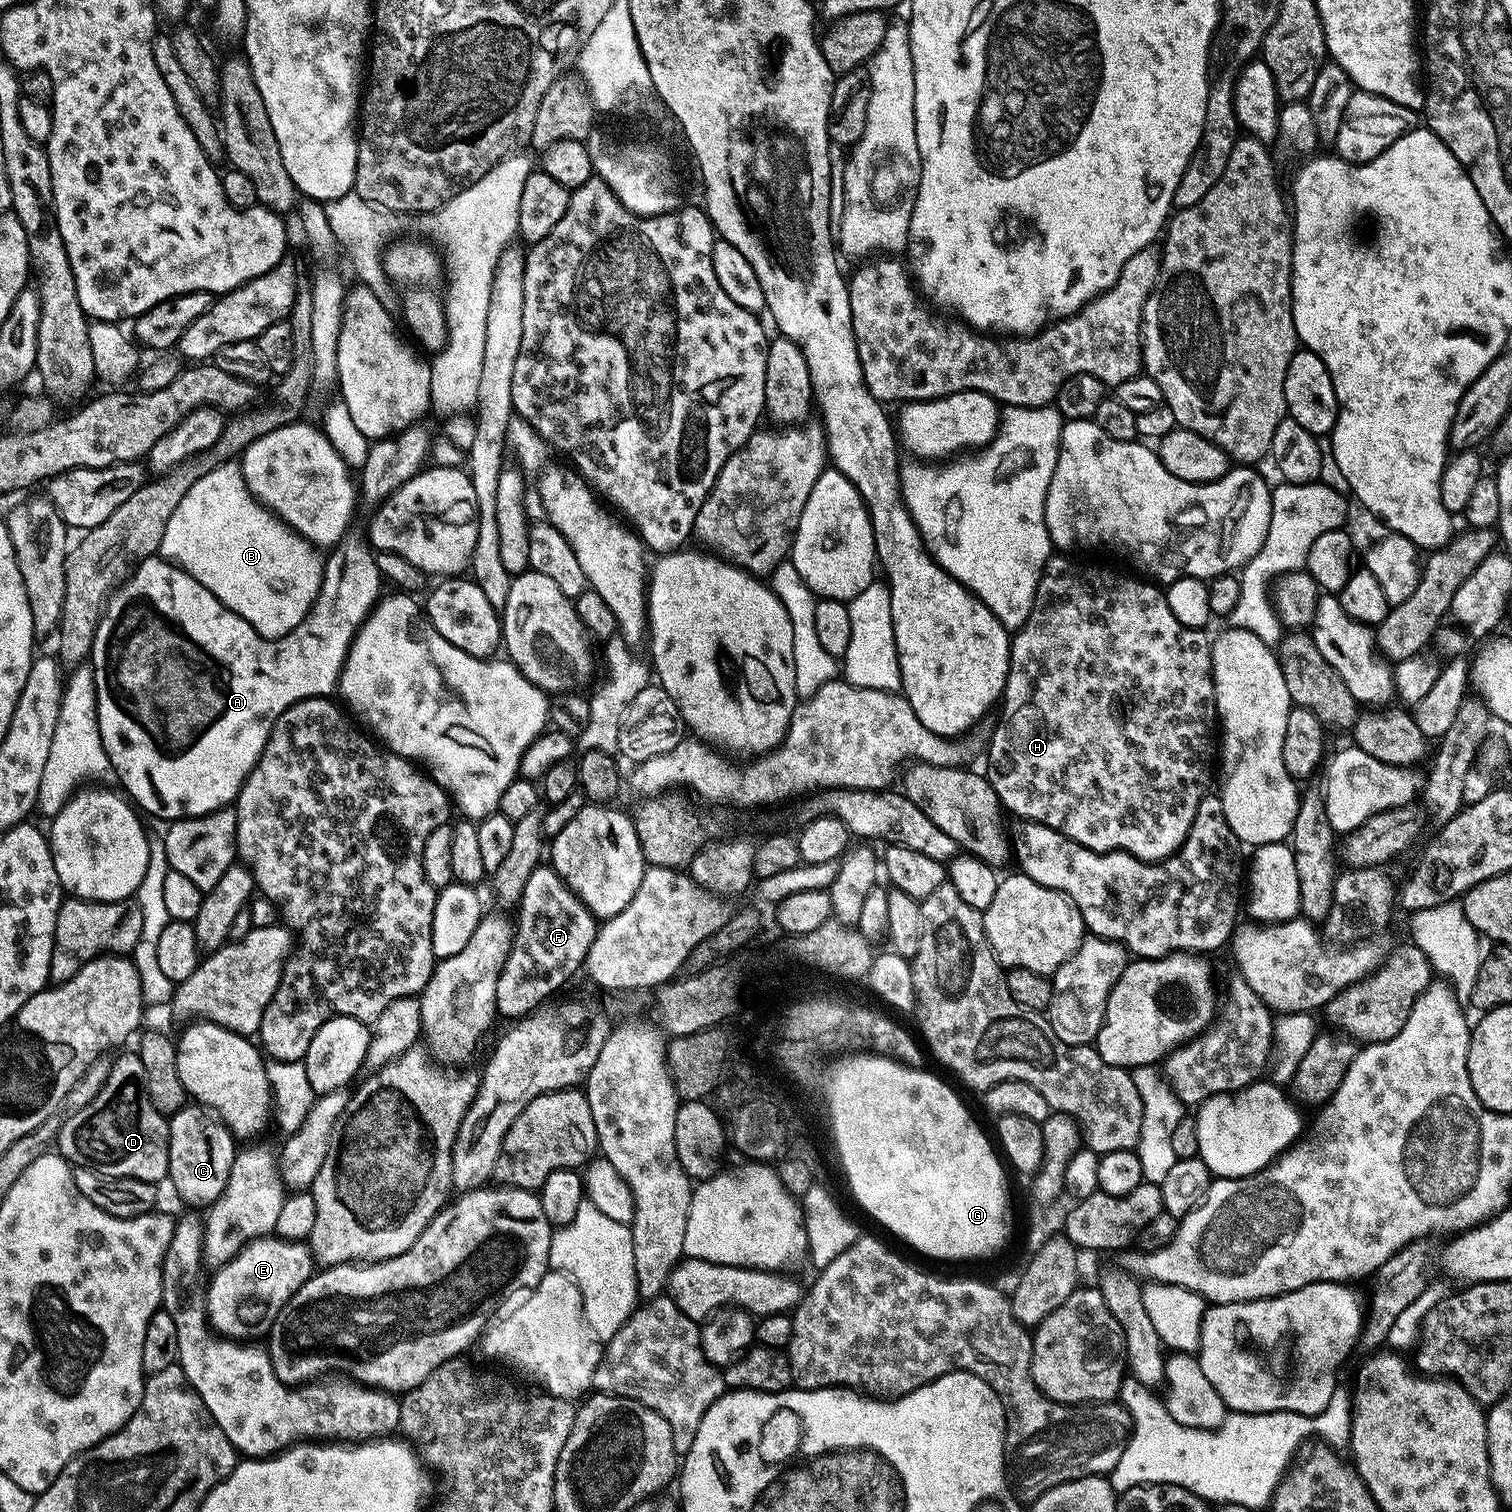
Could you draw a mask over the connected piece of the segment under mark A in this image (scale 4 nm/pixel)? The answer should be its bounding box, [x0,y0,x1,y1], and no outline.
[90,558,382,822]

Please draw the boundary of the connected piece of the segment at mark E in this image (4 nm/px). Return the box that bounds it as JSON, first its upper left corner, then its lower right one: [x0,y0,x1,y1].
[206,1236,314,1342]

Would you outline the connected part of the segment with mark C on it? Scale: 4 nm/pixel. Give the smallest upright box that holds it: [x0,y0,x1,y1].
[168,1103,238,1209]

